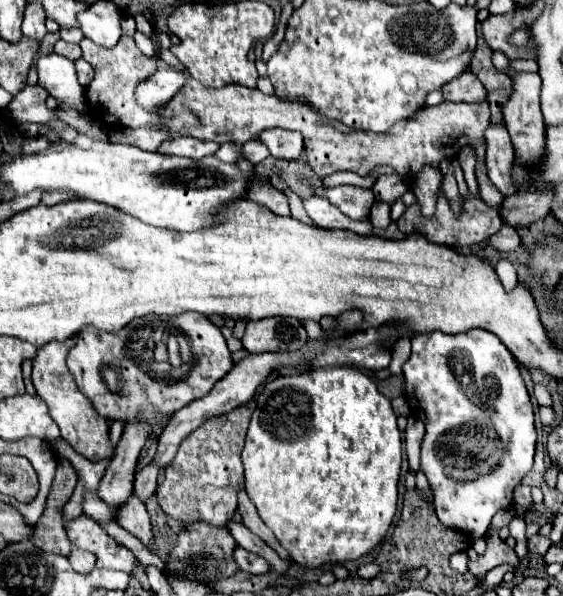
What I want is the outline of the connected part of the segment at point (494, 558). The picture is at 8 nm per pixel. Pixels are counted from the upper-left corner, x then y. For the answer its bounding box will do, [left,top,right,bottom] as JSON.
[468,531,520,575]

